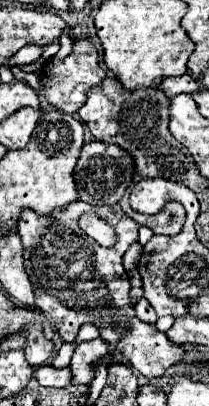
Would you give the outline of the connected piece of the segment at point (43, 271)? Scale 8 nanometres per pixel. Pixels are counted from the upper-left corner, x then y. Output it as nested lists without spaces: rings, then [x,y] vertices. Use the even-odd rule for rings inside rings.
[[[77,200],[65,208],[55,208],[51,214],[37,214],[31,208],[23,208],[17,230],[23,240],[25,270],[35,290],[35,304],[55,324],[65,342],[73,342],[79,328],[93,322],[111,350],[121,352],[145,378],[163,376],[169,366],[183,358],[185,350],[171,344],[169,338],[155,328],[155,324],[139,322],[139,318],[135,318],[135,308],[129,304],[129,276],[121,258],[127,248],[137,242],[139,224],[131,220],[119,204],[97,208]],[[83,212],[95,212],[111,224],[119,236],[117,244],[103,248],[89,238],[77,224]]]

